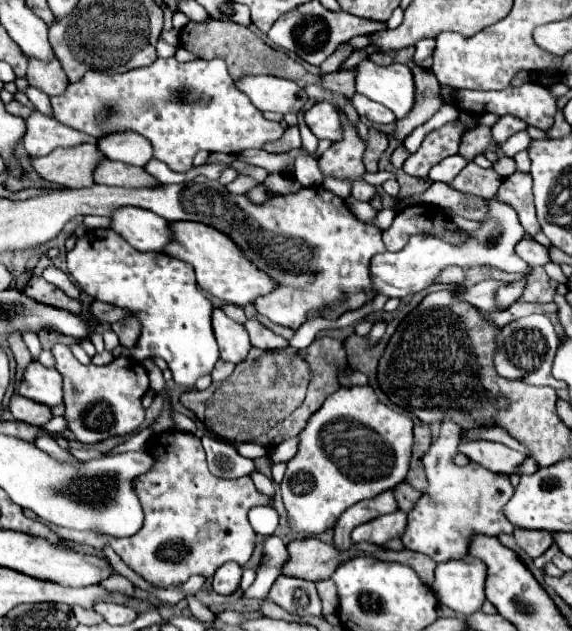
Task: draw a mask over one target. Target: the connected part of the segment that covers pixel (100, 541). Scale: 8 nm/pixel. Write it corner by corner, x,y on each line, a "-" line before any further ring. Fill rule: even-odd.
181,431
155,433
145,449
155,457
155,465
133,481
145,515
143,527
135,535
115,539
109,535
97,535
95,531
79,533
57,525
55,533
63,539
95,549
111,545
135,573
163,589
179,587
191,575
213,577
213,573
227,561
235,561
243,567
251,559
257,537
247,513
255,505
269,505
271,497
259,493
249,477
215,477
207,469
205,451
197,435

